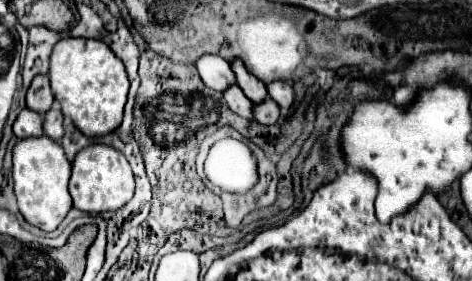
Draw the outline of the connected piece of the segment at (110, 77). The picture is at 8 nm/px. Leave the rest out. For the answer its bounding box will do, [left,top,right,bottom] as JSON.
[49,37,129,135]

